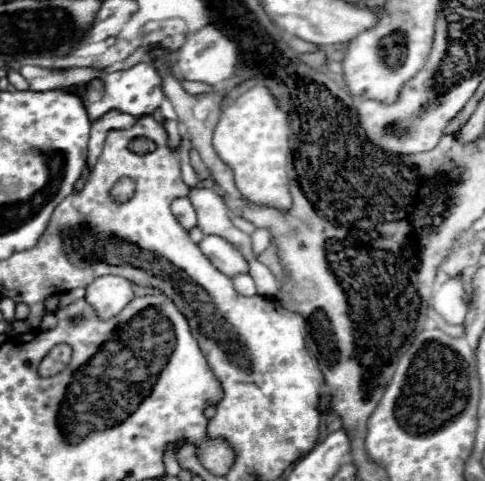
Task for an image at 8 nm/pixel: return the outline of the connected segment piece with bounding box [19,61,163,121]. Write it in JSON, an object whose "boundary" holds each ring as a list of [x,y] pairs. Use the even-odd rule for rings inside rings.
{"boundary":[[[145,61],[121,69],[121,71],[103,71],[103,69],[93,69],[93,67],[81,67],[81,69],[45,69],[45,67],[31,67],[23,65],[19,73],[25,77],[29,83],[31,91],[53,91],[53,89],[63,89],[67,93],[79,95],[83,101],[89,121],[97,121],[103,117],[103,113],[109,113],[111,109],[119,109],[123,113],[137,117],[149,115],[159,108],[163,101],[163,89],[161,89],[161,77],[157,69]]]}

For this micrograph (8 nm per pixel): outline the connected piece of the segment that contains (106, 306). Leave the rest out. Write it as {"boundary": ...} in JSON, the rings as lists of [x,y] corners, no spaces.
{"boundary":[[[99,277],[87,287],[85,299],[95,307],[101,319],[115,317],[131,299],[133,299],[133,283],[125,277]]]}

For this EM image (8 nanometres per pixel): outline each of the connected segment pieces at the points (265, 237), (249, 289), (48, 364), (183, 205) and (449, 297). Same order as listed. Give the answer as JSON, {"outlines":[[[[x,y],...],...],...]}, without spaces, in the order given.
{"outlines":[[[[265,229],[255,231],[255,233],[251,235],[251,241],[253,241],[253,253],[255,253],[255,257],[257,257],[257,255],[261,255],[261,253],[269,247],[269,243],[271,243],[269,231],[265,231]]],[[[241,273],[239,277],[231,277],[231,281],[235,285],[235,291],[241,293],[241,295],[255,295],[257,293],[253,279],[249,275],[245,275],[245,273]]],[[[61,343],[61,345],[55,345],[39,363],[37,367],[37,373],[41,377],[51,377],[55,373],[61,373],[71,361],[71,347]]],[[[177,197],[177,199],[171,203],[171,211],[173,211],[175,219],[183,225],[183,229],[191,231],[191,229],[197,225],[195,209],[193,209],[189,197]]],[[[457,277],[441,285],[433,295],[433,309],[449,323],[449,325],[461,325],[467,315],[467,299],[463,285]]]]}

